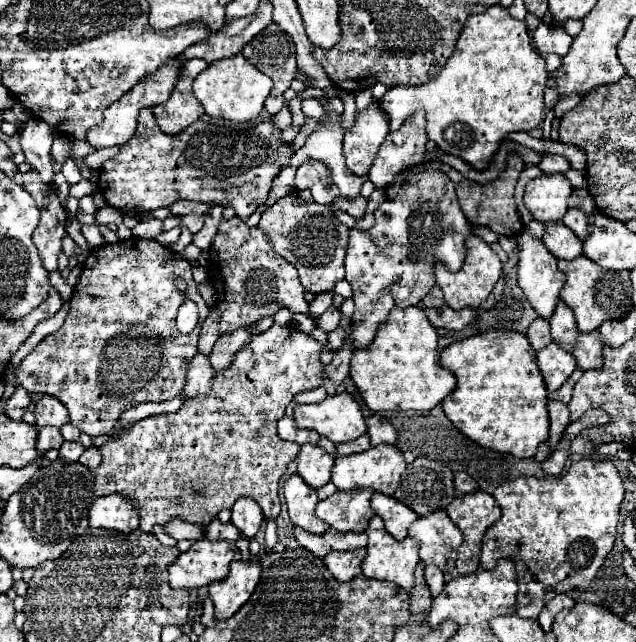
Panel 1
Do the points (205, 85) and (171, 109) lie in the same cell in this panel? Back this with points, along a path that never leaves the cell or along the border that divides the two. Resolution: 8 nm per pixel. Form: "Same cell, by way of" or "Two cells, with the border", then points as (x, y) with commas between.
Two cells, with the border (205, 113), (204, 106), (202, 106), (202, 103), (196, 98), (196, 96), (194, 96), (193, 83), (195, 82), (195, 79), (209, 65)

